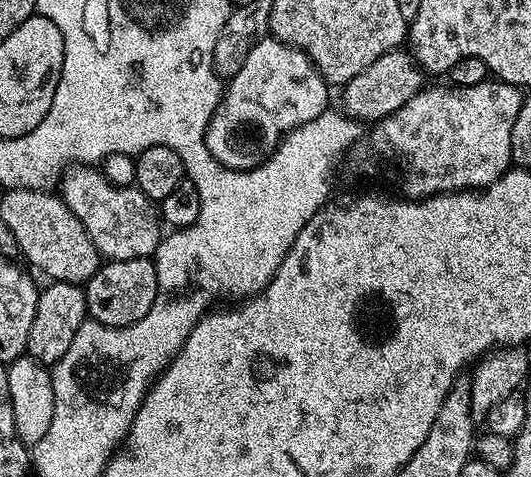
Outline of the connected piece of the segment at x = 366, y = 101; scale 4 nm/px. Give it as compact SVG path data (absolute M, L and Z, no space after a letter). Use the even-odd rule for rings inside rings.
M408 50L388 51L379 57L379 61L371 61L363 73L358 73L356 77L351 77L351 81L344 83L340 88L340 106L349 118L372 125L395 113L395 109L403 109L403 105L407 105L407 101L411 101L411 97L415 97L426 86L425 79L426 72L422 71Z

